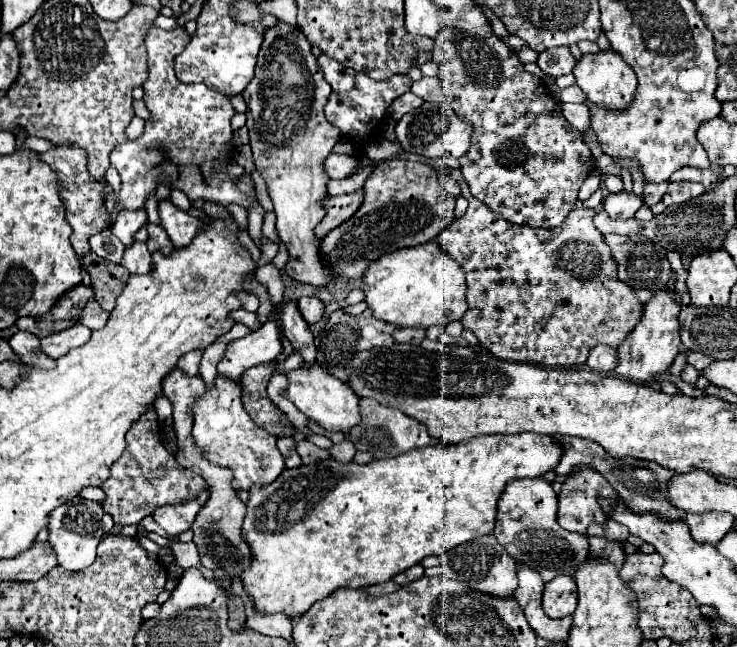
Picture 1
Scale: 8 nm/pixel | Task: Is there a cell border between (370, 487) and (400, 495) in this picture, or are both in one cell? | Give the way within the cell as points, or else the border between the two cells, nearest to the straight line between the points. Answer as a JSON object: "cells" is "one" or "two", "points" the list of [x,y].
{"cells":"one","points":[[384,500]]}

